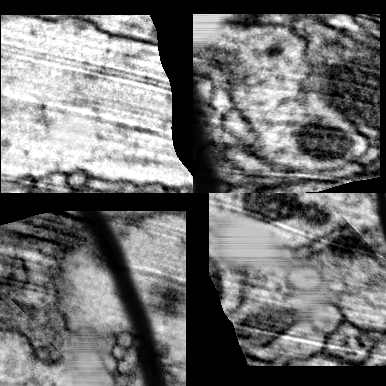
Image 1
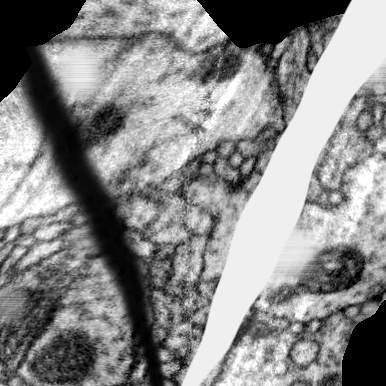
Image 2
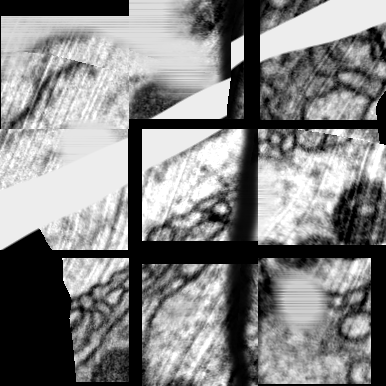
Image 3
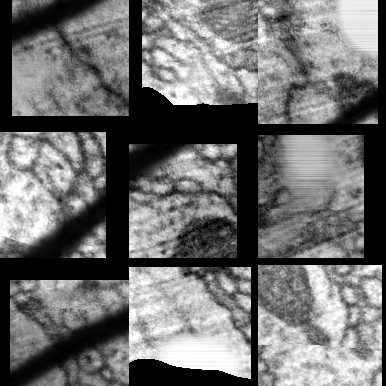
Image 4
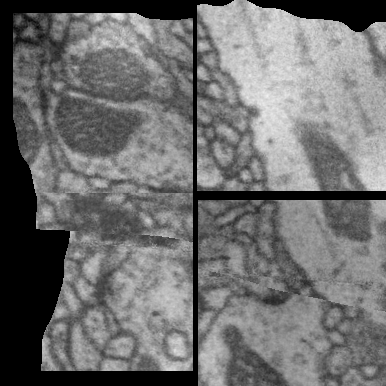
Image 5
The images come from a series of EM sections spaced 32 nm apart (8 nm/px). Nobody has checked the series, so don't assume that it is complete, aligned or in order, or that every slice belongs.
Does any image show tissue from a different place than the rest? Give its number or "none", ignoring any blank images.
none

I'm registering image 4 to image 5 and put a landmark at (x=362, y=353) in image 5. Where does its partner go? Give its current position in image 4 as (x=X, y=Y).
(x=336, y=218)

